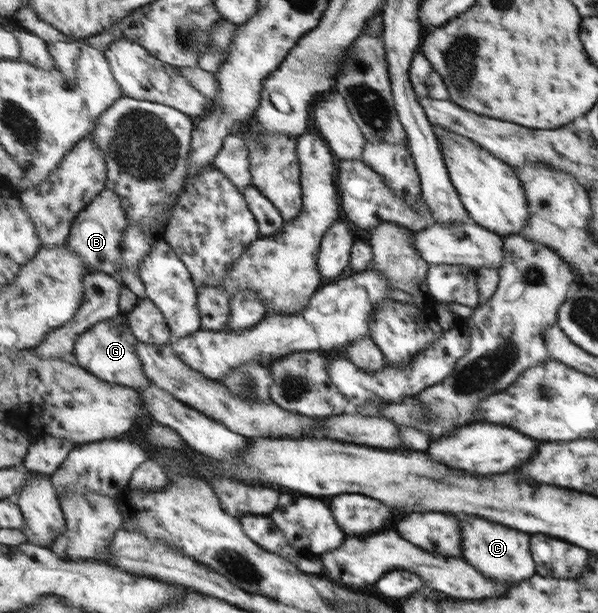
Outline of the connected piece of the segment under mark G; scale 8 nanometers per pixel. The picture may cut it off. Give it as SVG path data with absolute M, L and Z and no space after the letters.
M120 313L113 318L93 325L88 331L78 336L75 343L75 354L79 364L92 372L96 377L111 384L120 384L141 389L151 385L150 378L145 374L141 357L137 354L139 340L133 334L129 324L129 316Z

